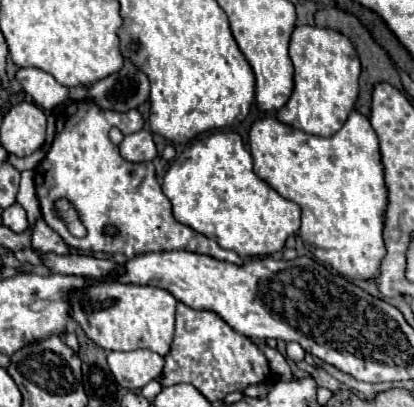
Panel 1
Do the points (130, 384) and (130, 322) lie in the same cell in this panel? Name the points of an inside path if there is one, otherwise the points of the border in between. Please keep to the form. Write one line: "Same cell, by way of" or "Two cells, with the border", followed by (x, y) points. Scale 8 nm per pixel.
Two cells, with the border (108, 351), (130, 352), (138, 349), (147, 349), (152, 350), (153, 352), (156, 352), (157, 354), (160, 354), (161, 356), (165, 357)

